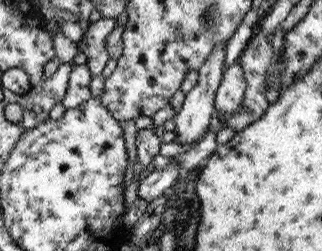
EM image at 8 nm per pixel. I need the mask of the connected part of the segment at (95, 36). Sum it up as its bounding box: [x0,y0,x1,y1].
[77,18,115,76]

